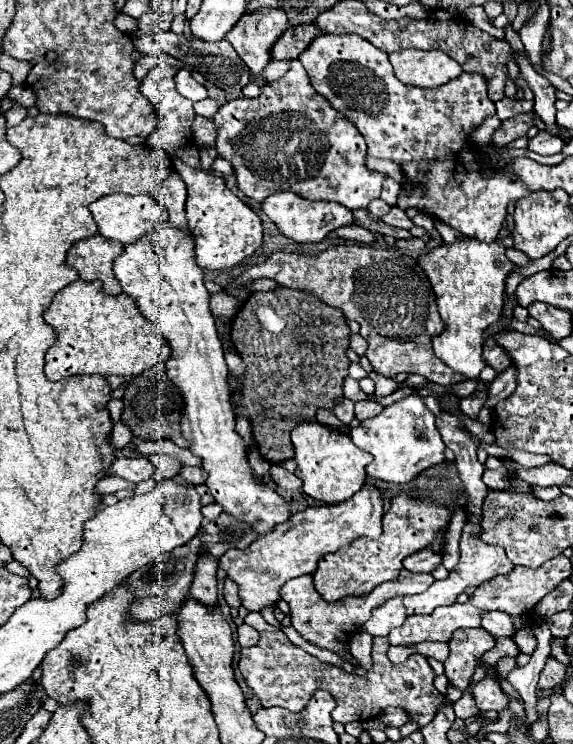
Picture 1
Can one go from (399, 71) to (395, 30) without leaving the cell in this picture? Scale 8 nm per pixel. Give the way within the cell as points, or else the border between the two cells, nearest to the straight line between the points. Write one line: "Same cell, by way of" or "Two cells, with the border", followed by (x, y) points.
Two cells, with the border (389, 54), (404, 49), (408, 50), (411, 48), (419, 49), (422, 51), (440, 50), (450, 55), (452, 59), (455, 59), (462, 66), (463, 72)

